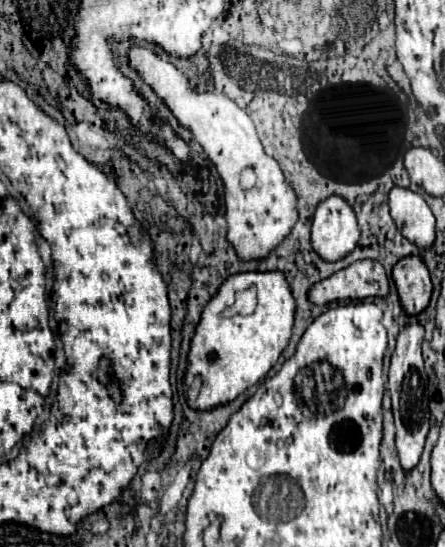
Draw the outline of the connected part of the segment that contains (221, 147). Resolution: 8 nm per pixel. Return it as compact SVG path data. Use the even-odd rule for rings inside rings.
M133 44L127 52L129 68L135 70L141 80L153 88L153 92L167 104L181 126L189 128L193 138L203 146L207 158L217 166L217 172L225 186L229 242L235 246L241 260L253 260L267 256L293 228L297 220L295 194L287 186L279 164L265 154L255 124L229 96L215 90L199 92L191 80L169 60L161 58L151 46ZM245 170L253 170L257 180L251 188L241 186Z

